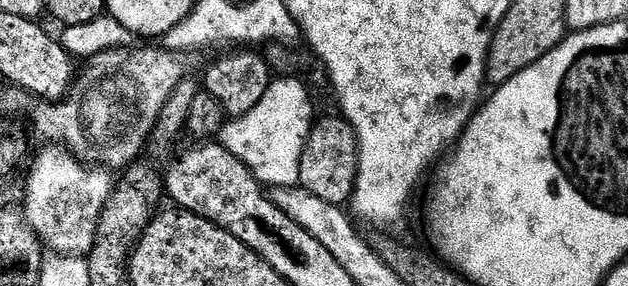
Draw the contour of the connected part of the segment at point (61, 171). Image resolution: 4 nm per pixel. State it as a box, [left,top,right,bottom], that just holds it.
[22,145,114,257]

